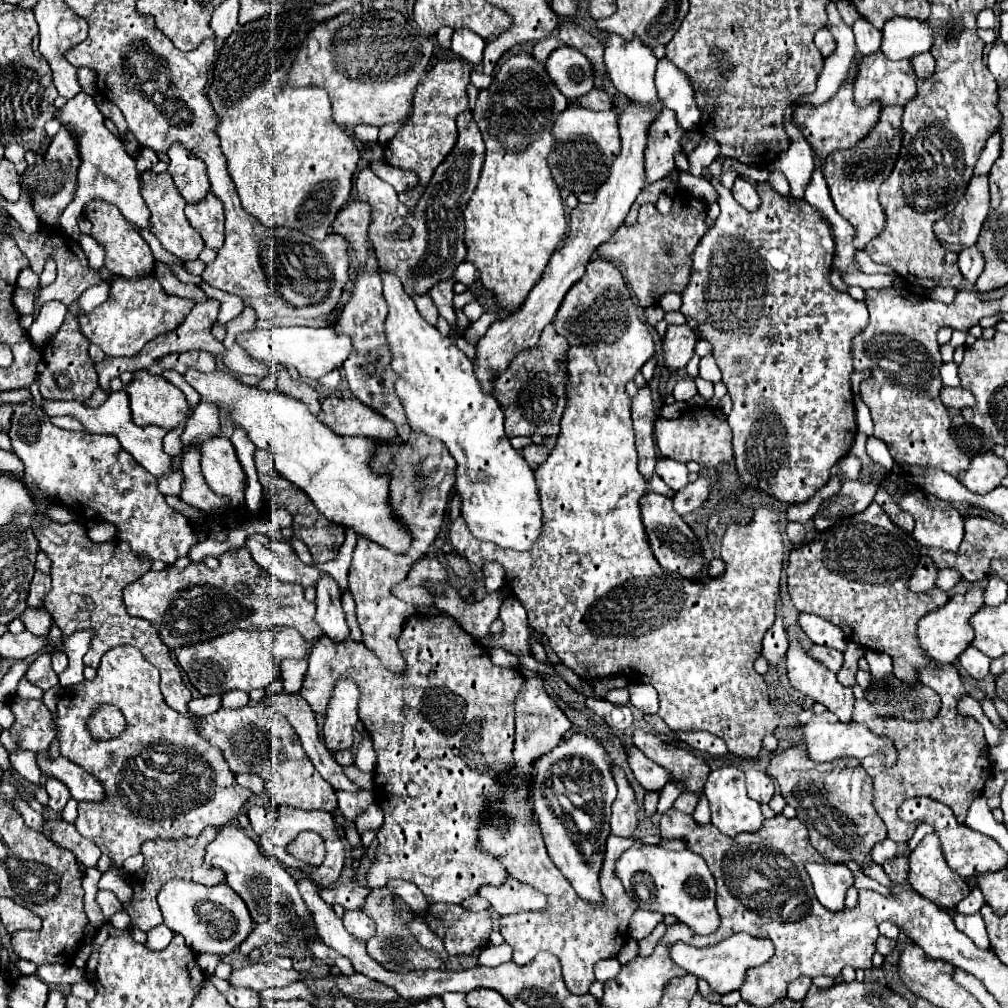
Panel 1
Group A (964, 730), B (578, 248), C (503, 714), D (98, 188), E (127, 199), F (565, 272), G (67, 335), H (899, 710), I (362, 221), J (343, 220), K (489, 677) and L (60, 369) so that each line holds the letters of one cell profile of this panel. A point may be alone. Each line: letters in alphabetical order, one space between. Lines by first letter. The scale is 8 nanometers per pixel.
A
B F
C K
D E
G L
H
I J

